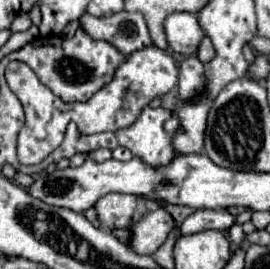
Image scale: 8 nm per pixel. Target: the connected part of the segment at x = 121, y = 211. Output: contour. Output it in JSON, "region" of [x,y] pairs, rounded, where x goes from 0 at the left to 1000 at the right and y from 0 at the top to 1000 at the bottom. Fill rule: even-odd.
{"region":[[[400,717],[348,755],[348,777],[378,851],[459,851],[496,807],[504,732],[474,732],[459,717]]]}

